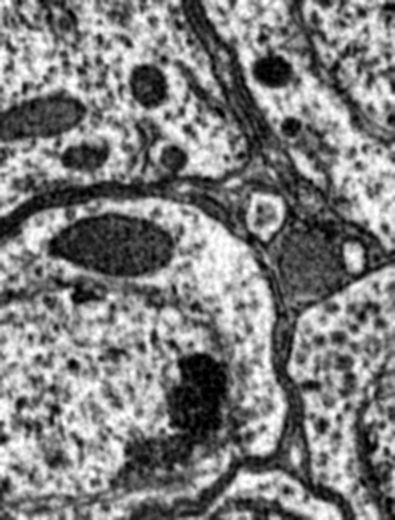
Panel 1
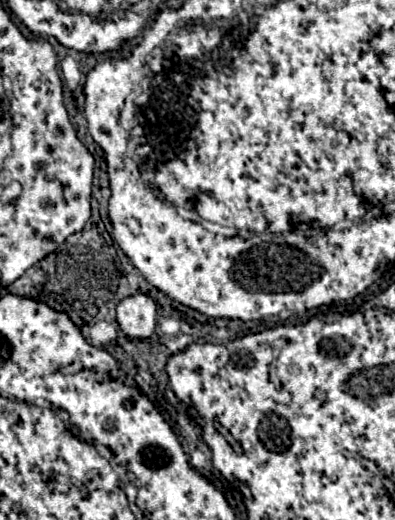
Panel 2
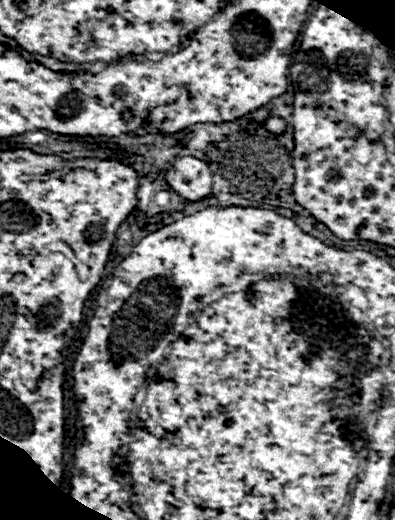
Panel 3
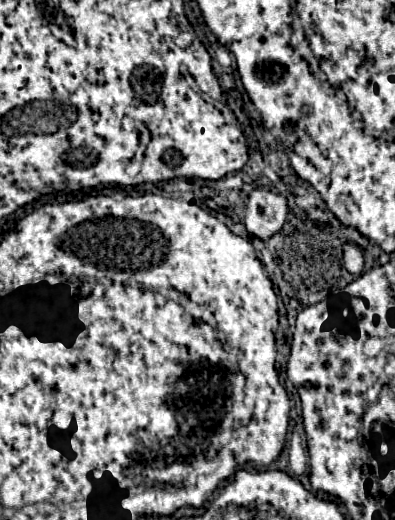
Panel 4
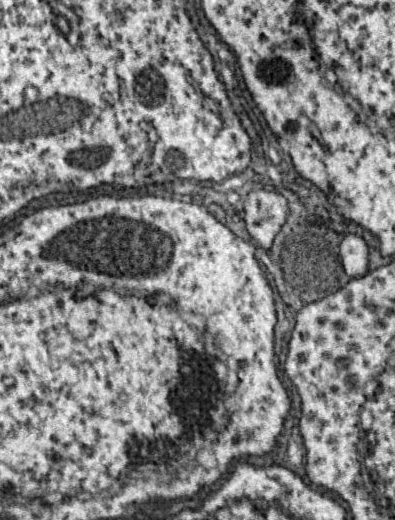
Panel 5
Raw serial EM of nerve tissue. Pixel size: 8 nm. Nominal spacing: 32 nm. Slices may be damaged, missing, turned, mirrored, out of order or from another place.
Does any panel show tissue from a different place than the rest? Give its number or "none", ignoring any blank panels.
none

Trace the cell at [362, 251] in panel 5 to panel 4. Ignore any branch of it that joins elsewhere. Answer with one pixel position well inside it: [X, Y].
[354, 259]

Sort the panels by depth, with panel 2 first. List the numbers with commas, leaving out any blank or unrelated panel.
2, 3, 4, 1, 5

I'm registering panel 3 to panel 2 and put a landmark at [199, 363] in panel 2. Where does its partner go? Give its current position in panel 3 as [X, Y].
[115, 199]

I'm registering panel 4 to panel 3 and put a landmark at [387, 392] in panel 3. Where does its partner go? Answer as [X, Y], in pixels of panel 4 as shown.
[177, 490]

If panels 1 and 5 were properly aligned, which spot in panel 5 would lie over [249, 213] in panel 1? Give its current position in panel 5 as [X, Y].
[249, 213]

